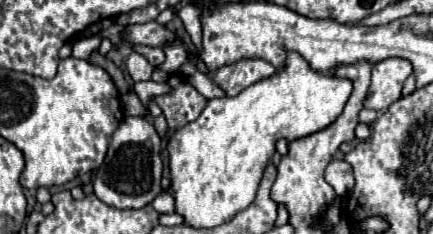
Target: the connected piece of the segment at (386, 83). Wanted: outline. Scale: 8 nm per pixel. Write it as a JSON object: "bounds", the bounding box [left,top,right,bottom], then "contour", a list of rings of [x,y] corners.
{"bounds":[363,57,413,111],"contour":[[[397,57],[375,63],[373,75],[371,75],[371,89],[369,89],[363,105],[367,109],[385,111],[393,101],[397,101],[401,97],[403,83],[411,73],[413,73],[413,65],[409,61],[401,61]]]}

